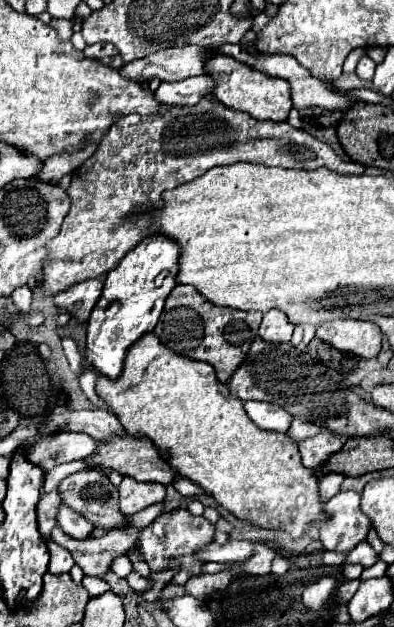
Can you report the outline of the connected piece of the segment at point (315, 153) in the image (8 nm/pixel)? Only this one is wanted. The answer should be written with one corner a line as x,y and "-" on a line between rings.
201,99
195,107
171,107
163,115
141,117
141,115
125,115
117,119
97,151
71,175
71,185
67,187
67,195
71,199
71,211
65,217
59,235
45,245
49,253
45,255
43,271
39,277
39,287
45,297
67,291
69,287
85,281
97,279
111,269
129,253
141,239
147,235
149,217
131,217
129,213
139,205
159,205
161,193
167,189
175,189
183,183
189,183
213,167
233,165
233,163
257,163
267,167
285,167
285,169
317,169
327,167
341,175
373,175
373,169
353,163
341,161
341,157
323,141
315,139
303,129
295,129
289,123
273,123
273,121
257,121
245,113
233,111
221,103
213,103
209,99

